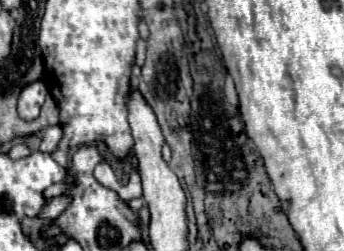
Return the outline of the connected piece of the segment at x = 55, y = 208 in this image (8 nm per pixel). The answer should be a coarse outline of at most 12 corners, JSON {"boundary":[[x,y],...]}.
{"boundary":[[66,195],[48,200],[38,217],[55,219],[68,207]]}

